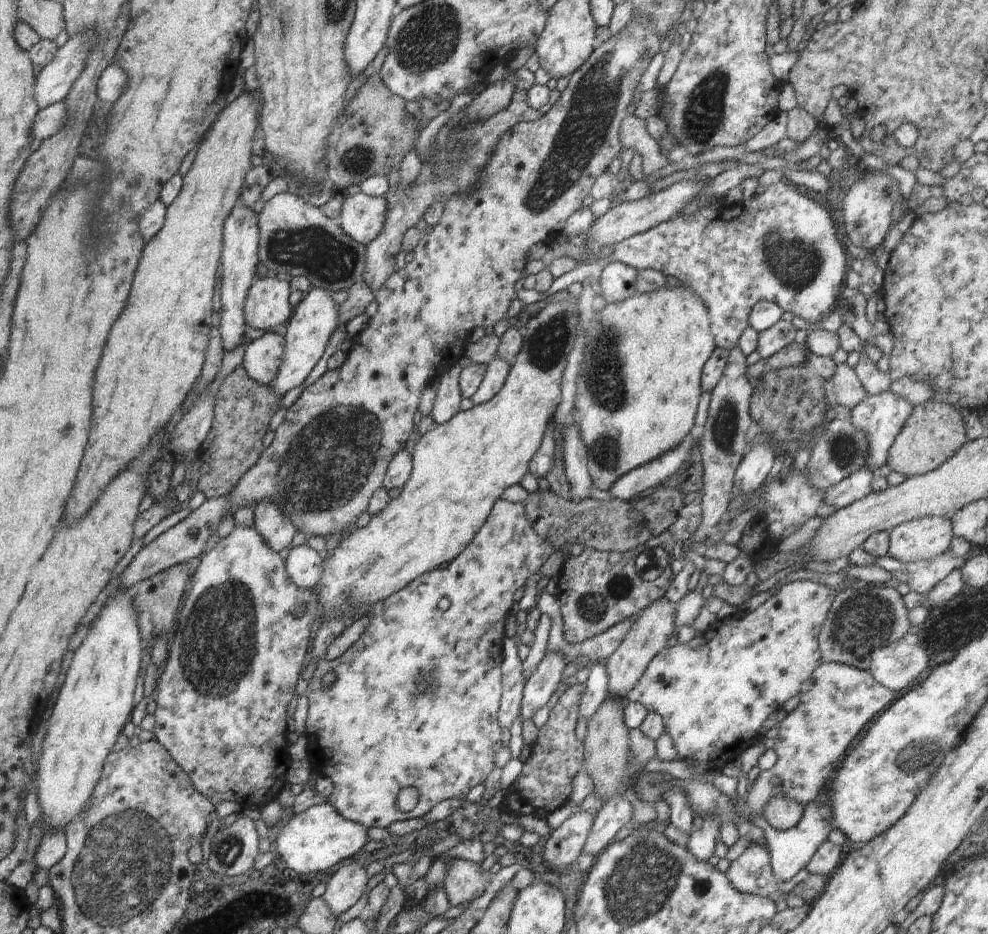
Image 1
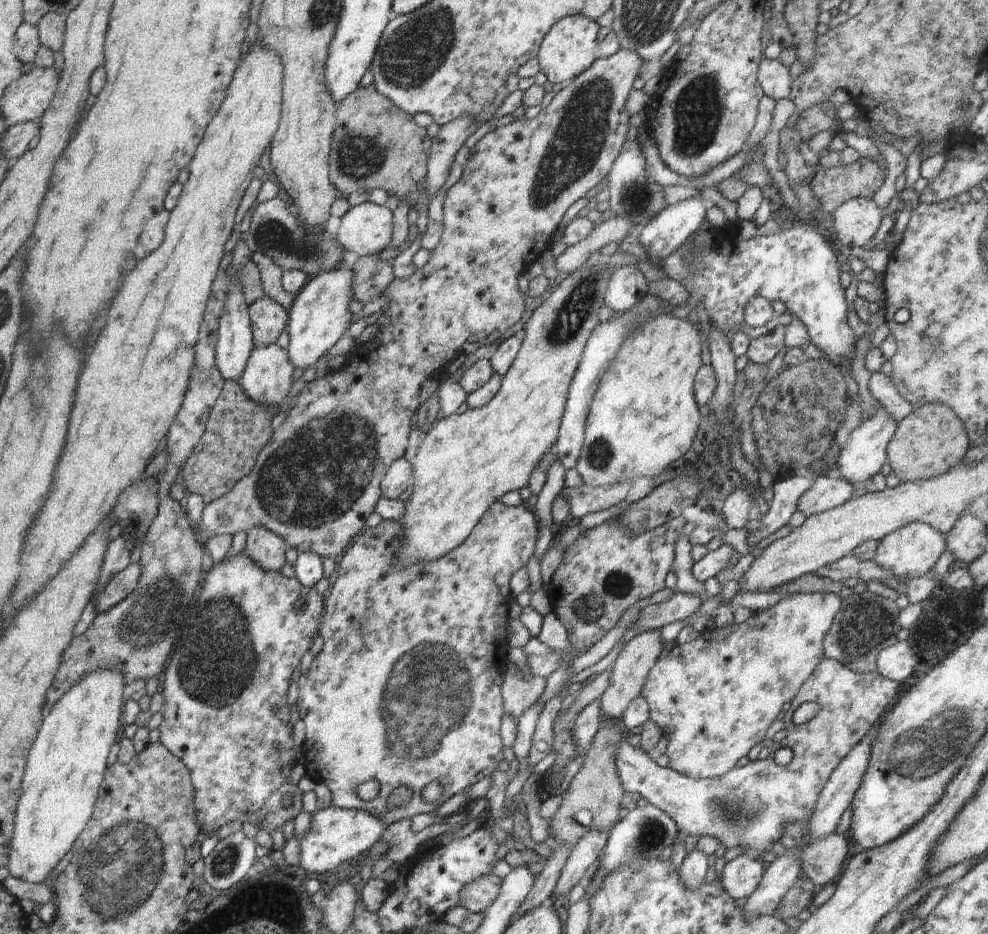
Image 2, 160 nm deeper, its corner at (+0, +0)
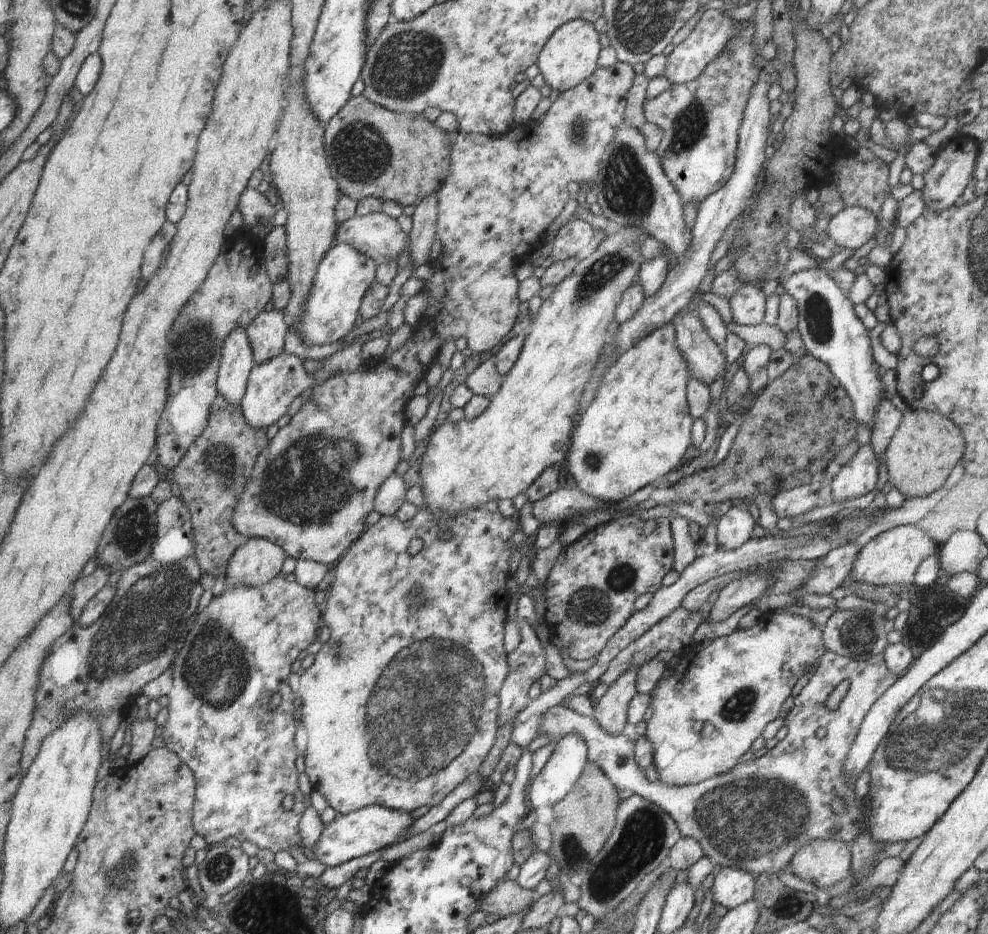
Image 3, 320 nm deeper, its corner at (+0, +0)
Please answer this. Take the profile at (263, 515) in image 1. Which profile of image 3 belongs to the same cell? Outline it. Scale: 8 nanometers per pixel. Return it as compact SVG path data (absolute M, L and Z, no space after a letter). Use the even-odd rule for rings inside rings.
M253 537L242 544L225 565L225 590L236 586L262 586L282 575L287 555L266 538Z

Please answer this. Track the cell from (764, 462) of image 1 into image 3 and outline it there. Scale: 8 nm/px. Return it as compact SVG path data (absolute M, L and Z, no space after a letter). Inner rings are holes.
M735 503L719 521L716 522L717 548L734 550L752 538L754 520L746 508L747 504Z

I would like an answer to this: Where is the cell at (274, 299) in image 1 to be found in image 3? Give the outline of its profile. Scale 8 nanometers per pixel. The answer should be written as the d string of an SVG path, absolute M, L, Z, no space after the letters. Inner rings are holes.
M262 311L245 332L253 350L256 365L277 357L284 350L284 340L288 335L288 322L283 311Z

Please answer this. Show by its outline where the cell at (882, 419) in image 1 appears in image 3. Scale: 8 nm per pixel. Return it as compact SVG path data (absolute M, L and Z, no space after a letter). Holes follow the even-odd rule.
M870 444L860 446L850 462L846 462L832 479L832 498L835 502L844 502L874 490L879 476L878 467L874 448Z

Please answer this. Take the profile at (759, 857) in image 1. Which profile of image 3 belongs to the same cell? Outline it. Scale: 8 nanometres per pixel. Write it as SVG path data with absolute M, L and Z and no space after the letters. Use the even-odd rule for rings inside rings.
M722 868L716 874L708 899L733 910L753 900L755 886L756 880L750 872L740 870L740 868Z

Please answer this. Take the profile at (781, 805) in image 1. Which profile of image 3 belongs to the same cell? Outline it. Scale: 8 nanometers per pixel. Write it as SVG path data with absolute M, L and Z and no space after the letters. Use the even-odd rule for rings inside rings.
M837 839L814 840L794 852L790 866L792 875L827 890L844 880L851 869L850 848Z

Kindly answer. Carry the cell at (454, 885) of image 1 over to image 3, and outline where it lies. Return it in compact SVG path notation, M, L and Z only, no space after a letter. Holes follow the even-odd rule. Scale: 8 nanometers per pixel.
M504 880L496 884L480 902L480 910L496 914L498 918L506 918L510 914L520 914L528 910L538 899L539 895L533 890L524 890L515 880Z

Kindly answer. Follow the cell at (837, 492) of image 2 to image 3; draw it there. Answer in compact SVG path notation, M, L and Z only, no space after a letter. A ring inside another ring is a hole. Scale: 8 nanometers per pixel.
M810 483L792 488L773 495L770 508L774 510L774 514L779 519L786 517L795 518L798 515L806 514L810 510L824 505L824 499L820 498L820 495L816 494L816 492L810 490Z

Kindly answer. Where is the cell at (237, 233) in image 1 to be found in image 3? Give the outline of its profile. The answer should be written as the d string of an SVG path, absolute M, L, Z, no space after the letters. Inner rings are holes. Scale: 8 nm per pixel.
M244 327L233 330L221 348L221 363L216 381L217 393L231 405L240 405L254 365L253 350Z

